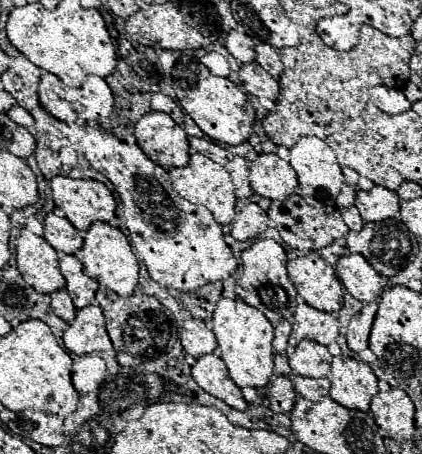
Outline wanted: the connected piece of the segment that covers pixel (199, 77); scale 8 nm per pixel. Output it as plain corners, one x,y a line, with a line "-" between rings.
184,54
172,68
172,90
184,112
200,126
200,130
222,144
244,144
252,134
256,116
248,94
230,78
214,76
196,56

